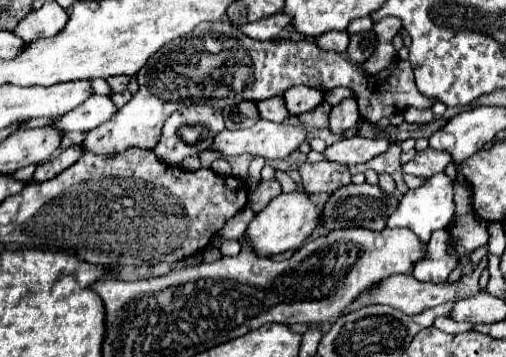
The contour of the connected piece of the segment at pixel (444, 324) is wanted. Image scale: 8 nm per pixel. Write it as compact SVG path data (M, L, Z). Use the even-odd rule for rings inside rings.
M437 318L433 326L439 328L441 332L447 332L447 334L461 334L461 332L467 332L473 328L469 322L455 322L451 318Z

